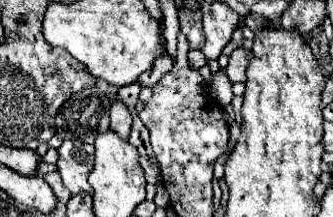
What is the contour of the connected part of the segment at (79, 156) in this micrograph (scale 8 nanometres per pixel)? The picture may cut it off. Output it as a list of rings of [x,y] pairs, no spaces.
[[[64,141],[58,149],[58,173],[70,193],[90,193],[88,175],[94,167],[94,145],[82,141]]]

